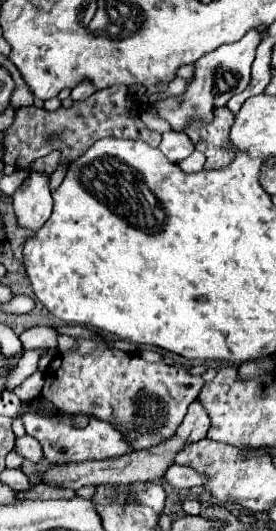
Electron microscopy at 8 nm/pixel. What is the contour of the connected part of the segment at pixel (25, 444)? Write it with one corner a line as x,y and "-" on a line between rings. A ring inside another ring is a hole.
22,436
16,440
16,452
22,454
30,462
42,462
44,454
40,450
40,444
32,436

